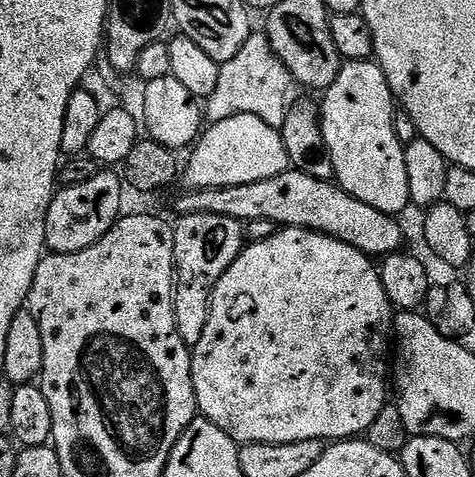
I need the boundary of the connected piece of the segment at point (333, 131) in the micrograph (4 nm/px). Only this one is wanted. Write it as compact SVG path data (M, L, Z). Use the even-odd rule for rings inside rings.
M376 60L346 61L319 101L321 130L331 155L333 175L347 195L390 215L410 208L405 146L395 135L395 98Z

